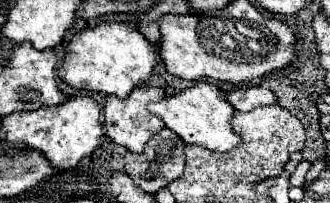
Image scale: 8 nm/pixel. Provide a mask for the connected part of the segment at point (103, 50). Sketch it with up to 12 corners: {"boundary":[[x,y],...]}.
{"boundary":[[127,23],[71,39],[59,77],[127,97],[149,81],[159,49]]}

